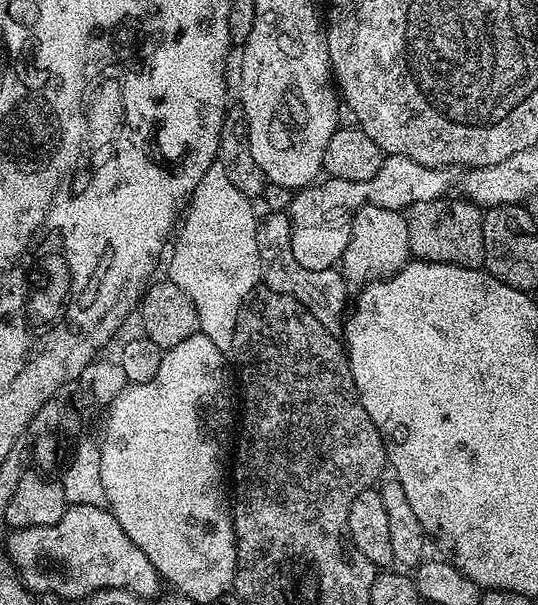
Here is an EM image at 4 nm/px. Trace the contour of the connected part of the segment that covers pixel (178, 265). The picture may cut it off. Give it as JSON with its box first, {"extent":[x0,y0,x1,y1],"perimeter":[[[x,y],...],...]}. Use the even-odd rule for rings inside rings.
{"extent":[169,163,261,351],"perimeter":[[[218,163],[210,165],[182,214],[173,241],[178,245],[179,253],[172,249],[169,253],[169,279],[193,299],[199,316],[199,332],[207,329],[204,335],[224,351],[231,349],[243,301],[255,292],[261,281],[255,275],[259,226],[251,229],[251,218],[257,215],[257,209],[251,205],[254,205],[252,198],[241,195],[241,191],[229,183],[225,167]]]}

